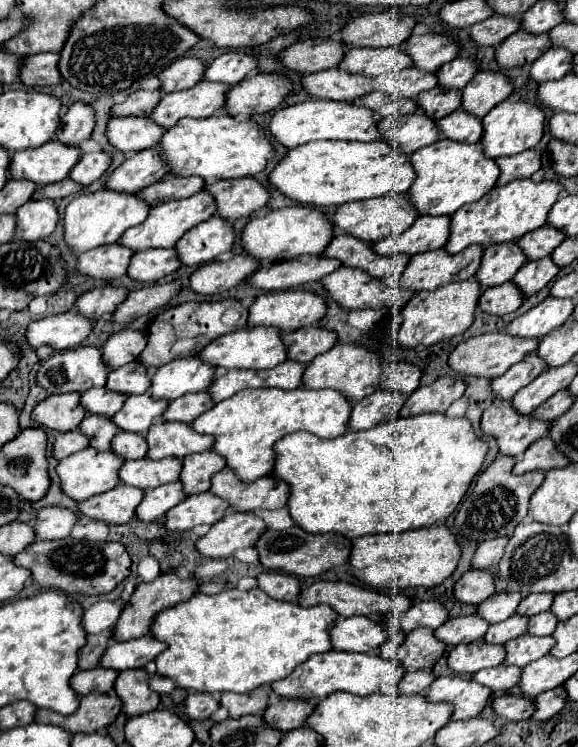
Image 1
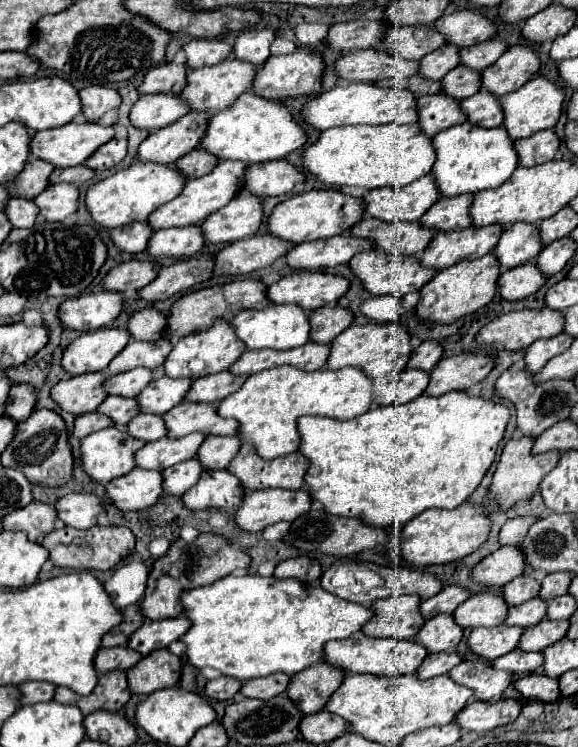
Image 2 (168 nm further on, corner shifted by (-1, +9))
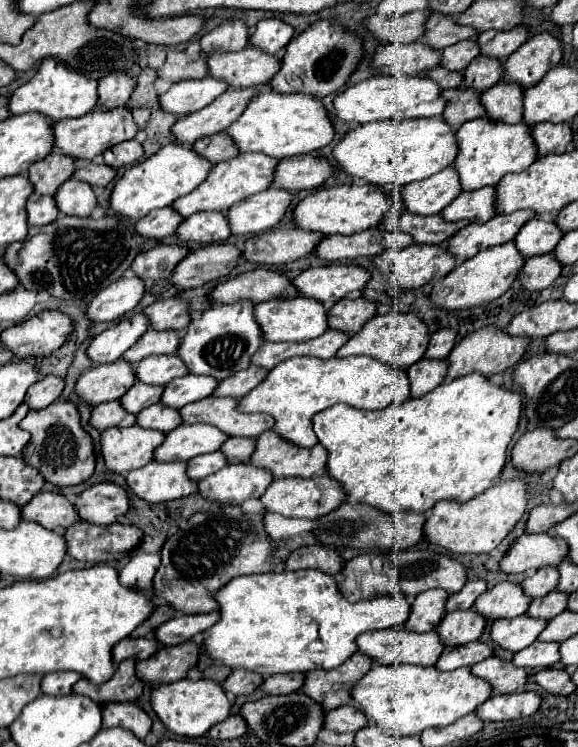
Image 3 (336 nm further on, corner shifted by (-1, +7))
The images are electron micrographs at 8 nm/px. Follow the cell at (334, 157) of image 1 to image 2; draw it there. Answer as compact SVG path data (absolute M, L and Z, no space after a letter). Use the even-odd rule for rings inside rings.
M419 124L343 126L321 132L317 142L305 148L301 162L303 170L325 186L361 186L367 190L381 186L401 188L429 174L435 162L435 152L431 138L423 134Z

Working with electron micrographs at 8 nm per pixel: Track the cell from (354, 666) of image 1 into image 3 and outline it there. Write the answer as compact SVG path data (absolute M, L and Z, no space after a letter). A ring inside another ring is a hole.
M375 630L357 638L359 652L383 664L435 666L445 650L437 632L417 634L411 630Z

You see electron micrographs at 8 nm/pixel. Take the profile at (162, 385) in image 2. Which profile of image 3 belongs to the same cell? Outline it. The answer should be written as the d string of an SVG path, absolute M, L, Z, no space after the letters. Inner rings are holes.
M187 374L177 380L171 380L163 392L161 402L171 408L183 408L189 402L203 400L211 396L217 388L217 380L213 376L199 376L199 374Z

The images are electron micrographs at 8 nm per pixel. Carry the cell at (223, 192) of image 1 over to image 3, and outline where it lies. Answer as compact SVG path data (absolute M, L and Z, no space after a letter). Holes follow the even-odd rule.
M299 154L283 158L277 166L275 188L285 188L291 192L319 188L325 180L333 176L333 166L319 154Z

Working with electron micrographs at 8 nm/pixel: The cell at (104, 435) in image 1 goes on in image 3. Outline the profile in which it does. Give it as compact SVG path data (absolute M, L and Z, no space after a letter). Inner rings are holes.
M135 382L135 386L121 398L121 404L123 404L123 408L127 412L137 414L143 408L159 402L163 390L165 390L165 386L153 386L153 384L139 384L139 382Z

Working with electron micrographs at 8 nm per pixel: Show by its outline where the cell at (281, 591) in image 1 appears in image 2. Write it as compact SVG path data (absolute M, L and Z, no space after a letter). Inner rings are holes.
M297 556L297 558L289 558L289 560L279 562L273 576L281 578L281 580L295 578L299 582L313 584L321 576L321 566L319 566L319 562L315 562L315 560L307 558L307 556Z

